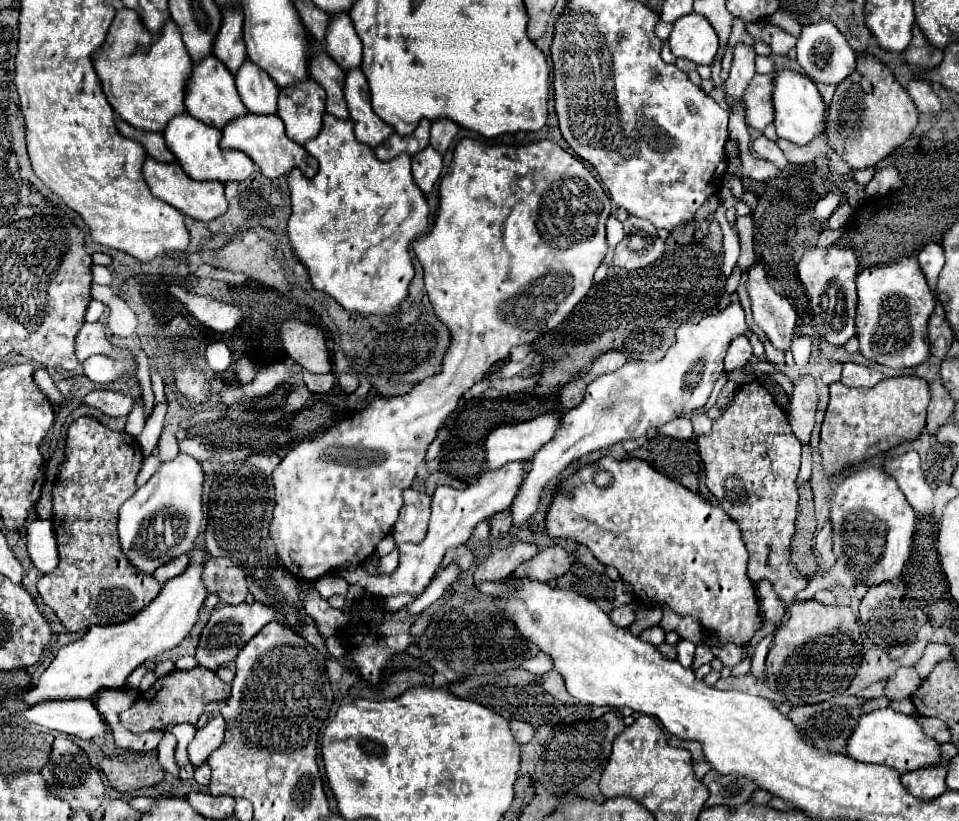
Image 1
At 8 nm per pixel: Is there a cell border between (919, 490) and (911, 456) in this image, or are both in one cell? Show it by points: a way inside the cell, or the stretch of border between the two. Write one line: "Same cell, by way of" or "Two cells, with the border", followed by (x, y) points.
Same cell, by way of (916, 475)

